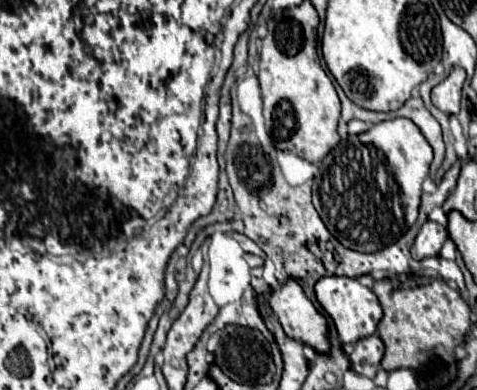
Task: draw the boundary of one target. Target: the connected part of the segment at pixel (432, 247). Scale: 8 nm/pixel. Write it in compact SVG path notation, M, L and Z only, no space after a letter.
M424 222L420 228L414 244L412 244L412 256L414 258L428 258L428 256L438 256L442 246L448 240L448 230L442 224L436 222Z

